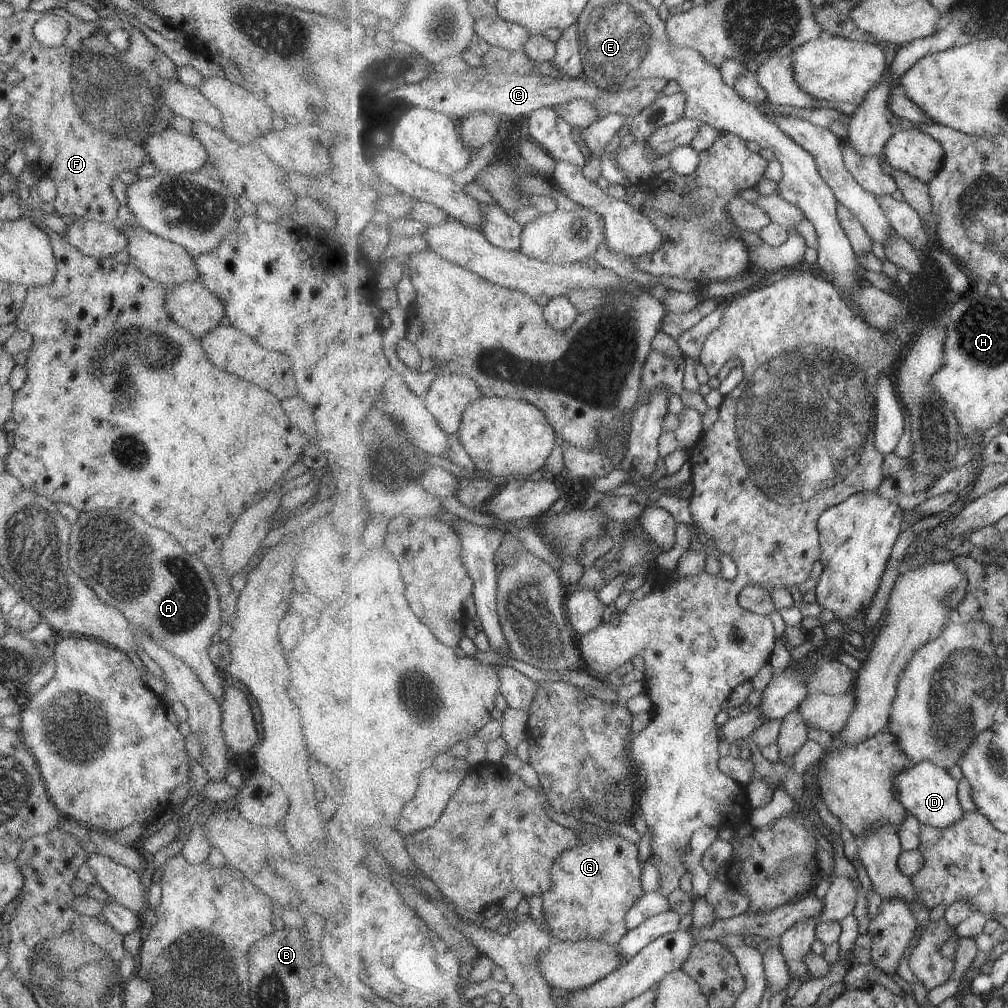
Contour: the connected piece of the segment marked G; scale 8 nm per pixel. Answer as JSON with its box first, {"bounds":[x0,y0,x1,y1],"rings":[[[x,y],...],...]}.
{"bounds":[543,829,645,945],"rings":[[[573,829],[578,835],[578,840],[581,842],[577,847],[572,847],[566,849],[559,854],[556,862],[553,864],[550,877],[550,890],[547,890],[543,895],[544,904],[544,918],[546,920],[546,925],[550,929],[550,935],[556,937],[559,941],[583,941],[586,939],[592,939],[595,941],[600,941],[609,945],[617,945],[629,932],[626,917],[629,910],[638,904],[643,898],[645,890],[643,890],[643,882],[641,882],[641,876],[643,876],[643,862],[639,860],[639,846],[635,842],[629,842],[627,838],[621,836],[609,836],[608,832],[602,832],[601,836],[591,832],[591,830],[583,829]]]}

